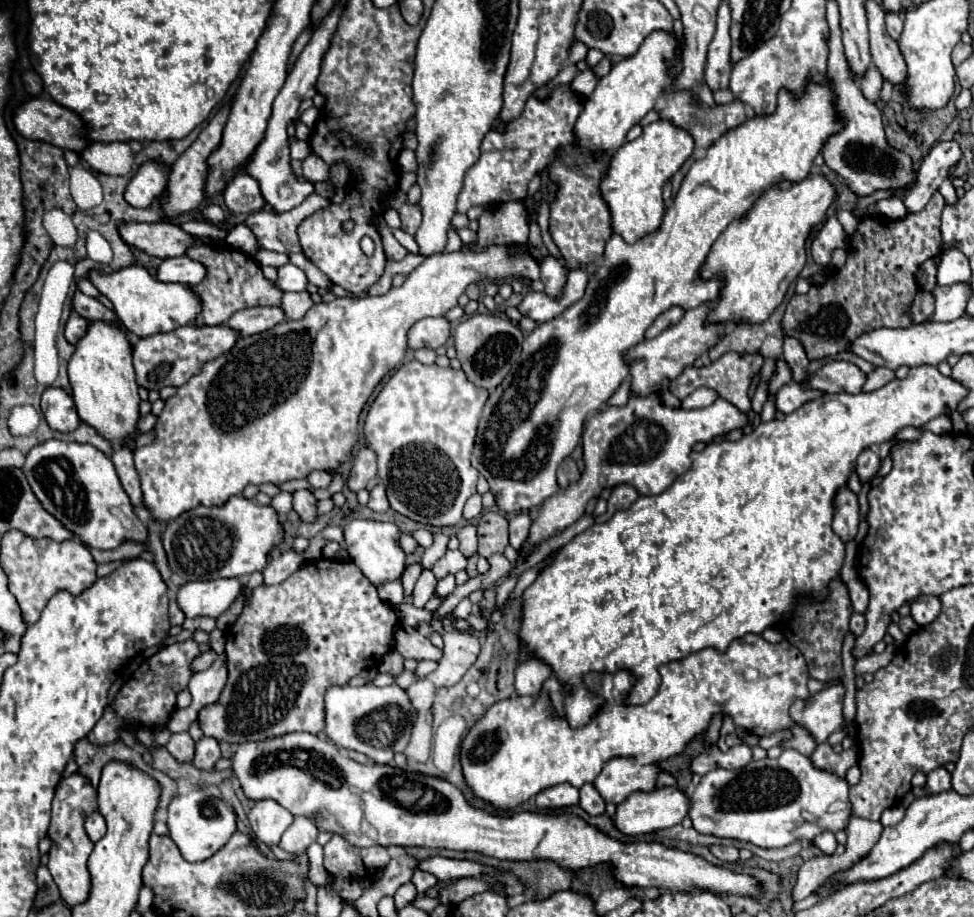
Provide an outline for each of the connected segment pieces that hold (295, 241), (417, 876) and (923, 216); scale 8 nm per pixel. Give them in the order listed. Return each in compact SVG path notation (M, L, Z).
M313 193L289 212L267 212L267 210L253 212L245 220L245 224L255 232L261 248L283 252L283 254L301 252L297 226L313 212L327 208L327 204L329 204L329 198Z
M415 870L415 872L413 872L413 880L411 880L411 882L415 884L415 888L417 888L419 892L425 892L427 888L431 888L431 886L435 886L435 884L437 884L437 878L435 878L433 874L429 874L429 872Z
M939 192L933 194L929 204L921 212L907 214L903 220L887 220L869 216L859 222L855 234L849 240L855 240L849 248L847 264L837 270L831 280L823 286L811 286L807 294L795 294L785 310L783 332L787 336L795 336L801 340L809 360L821 360L825 356L837 356L845 352L861 334L873 332L877 328L909 328L911 326L911 304L915 294L919 292L919 284L915 278L917 268L941 250L941 212L945 208L945 200Z

